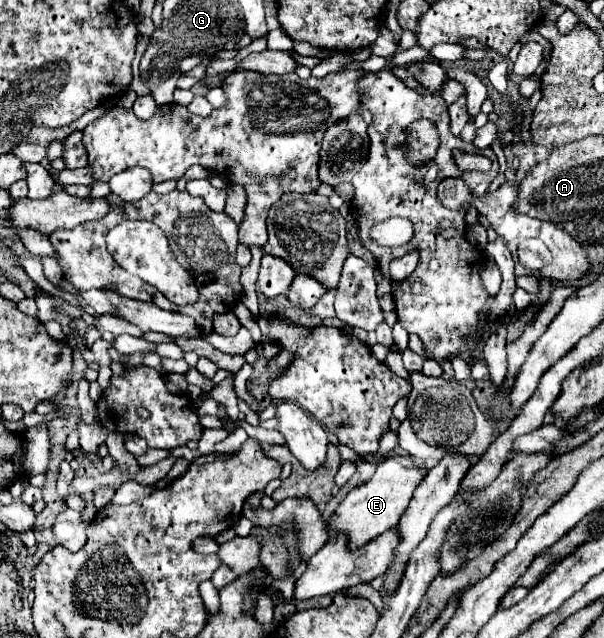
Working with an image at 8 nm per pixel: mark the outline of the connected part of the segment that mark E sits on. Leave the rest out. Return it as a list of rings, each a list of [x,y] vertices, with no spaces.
[[[397,455],[385,457],[379,463],[375,475],[367,483],[351,489],[347,493],[347,497],[341,501],[335,515],[329,519],[329,535],[333,535],[335,531],[341,531],[341,529],[349,531],[351,547],[359,547],[359,543],[367,543],[367,539],[373,539],[375,535],[381,535],[383,531],[391,529],[393,525],[399,523],[403,511],[407,509],[407,505],[411,501],[415,487],[421,483],[423,477],[425,477],[423,467],[419,467],[419,465],[405,467],[403,457],[397,457]]]

